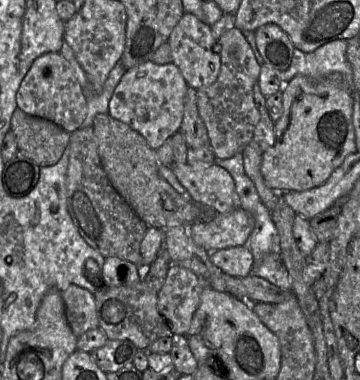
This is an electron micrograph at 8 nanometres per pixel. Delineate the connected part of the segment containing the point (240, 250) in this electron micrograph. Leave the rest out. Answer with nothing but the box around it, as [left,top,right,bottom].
[211,245,254,277]

